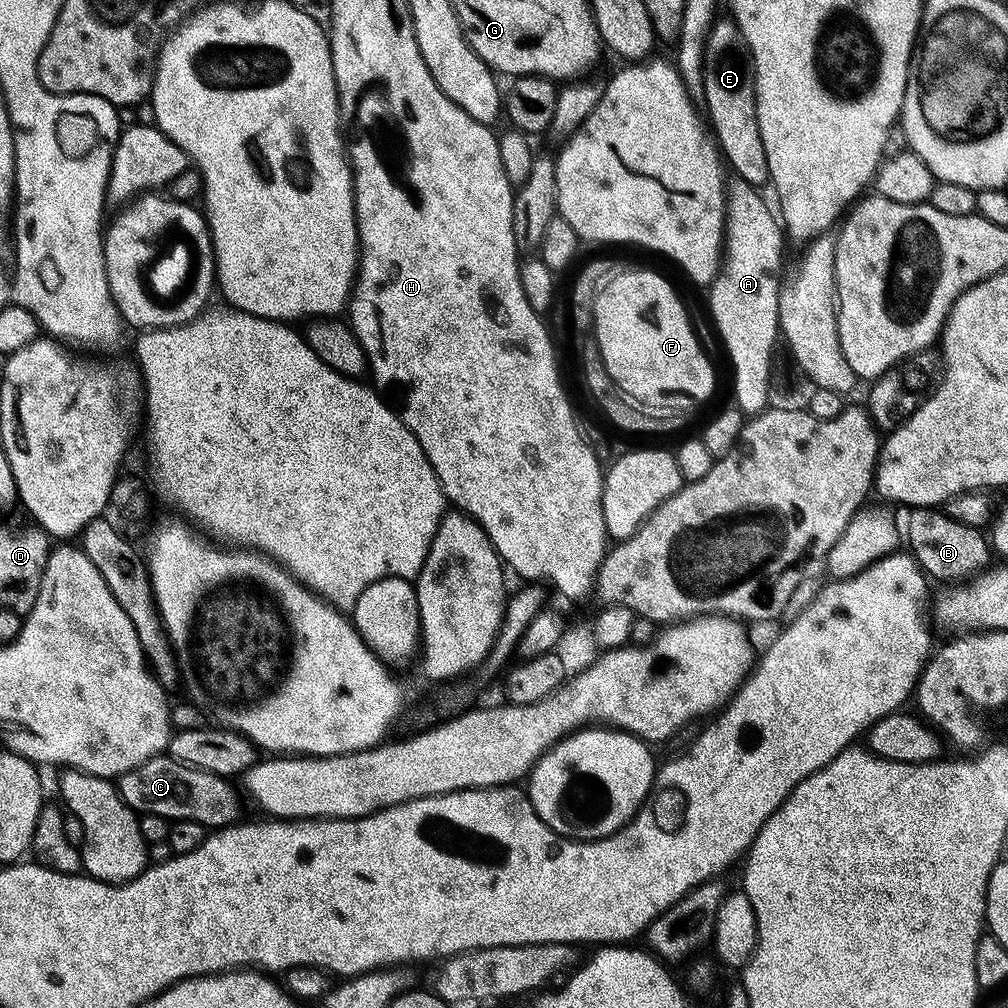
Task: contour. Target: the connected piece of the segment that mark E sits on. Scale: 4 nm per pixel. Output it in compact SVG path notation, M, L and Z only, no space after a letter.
M731 18L717 19L706 38L702 102L704 106L708 106L706 120L710 125L711 135L719 147L723 163L731 171L732 168L736 171L733 172L735 179L757 186L767 185L770 180L770 166L766 146L762 146L762 134L758 130L756 67L748 43L740 33L740 27Z

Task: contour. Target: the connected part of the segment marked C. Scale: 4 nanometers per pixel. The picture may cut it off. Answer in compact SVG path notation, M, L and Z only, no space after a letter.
M167 754L142 762L119 777L120 797L137 814L158 814L169 822L193 820L209 830L219 830L239 821L241 793L232 789L231 779L216 776L204 768L182 764Z

